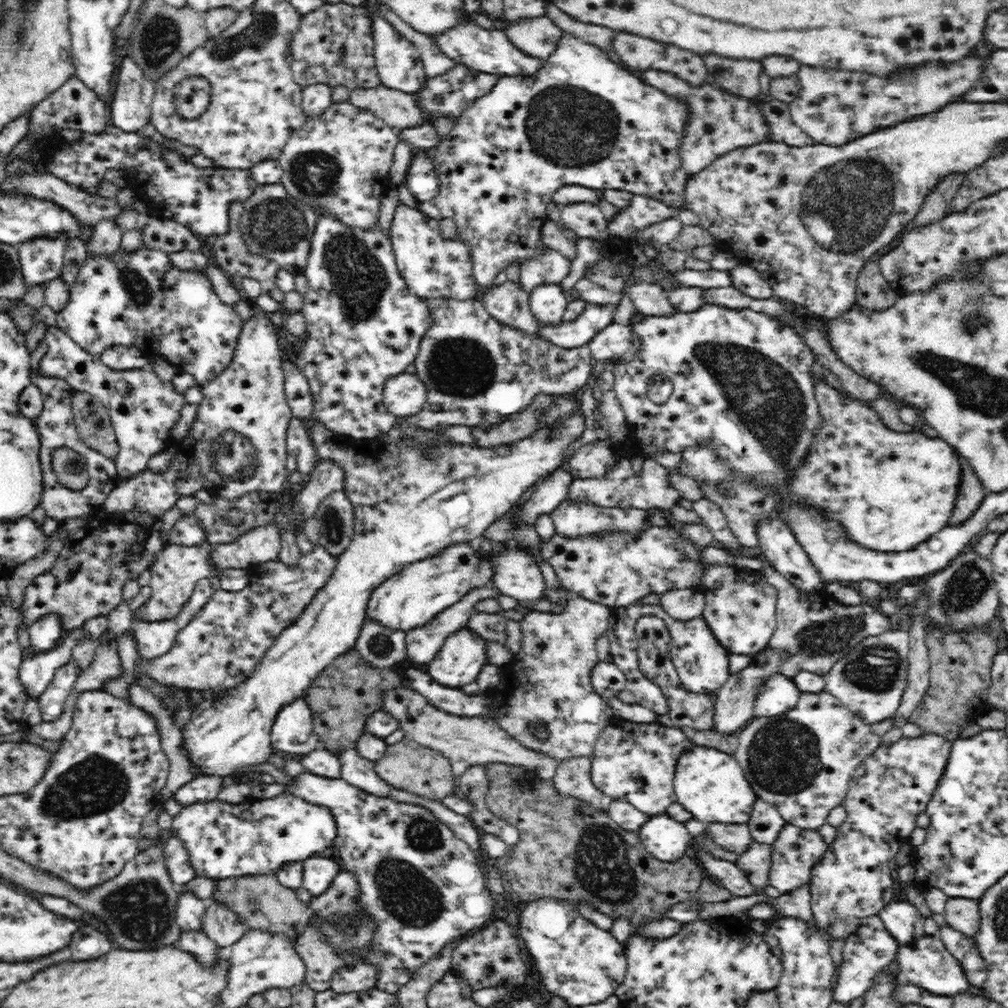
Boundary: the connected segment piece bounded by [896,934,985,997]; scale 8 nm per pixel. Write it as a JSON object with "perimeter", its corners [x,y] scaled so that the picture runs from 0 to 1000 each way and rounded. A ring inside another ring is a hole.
{"perimeter":[[[917,928],[911,933],[907,933],[904,937],[892,938],[890,942],[890,953],[893,960],[893,966],[896,972],[906,978],[911,978],[923,986],[929,988],[948,988],[948,986],[964,985],[968,988],[974,988],[977,981],[965,978],[959,971],[955,958],[944,945],[938,941],[938,937],[930,929]]]}

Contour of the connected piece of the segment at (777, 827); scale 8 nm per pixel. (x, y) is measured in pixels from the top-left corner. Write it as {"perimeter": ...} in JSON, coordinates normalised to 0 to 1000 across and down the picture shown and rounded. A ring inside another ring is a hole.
{"perimeter":[[[751,791],[741,818],[747,835],[765,838],[772,831],[772,826],[780,818],[780,815],[768,799]]]}

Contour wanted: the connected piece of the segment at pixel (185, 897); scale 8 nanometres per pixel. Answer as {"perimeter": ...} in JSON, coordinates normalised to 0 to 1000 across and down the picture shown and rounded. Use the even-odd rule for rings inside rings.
{"perimeter":[[[181,885],[176,890],[175,916],[181,925],[200,924],[200,916],[205,905],[205,894],[191,885]]]}

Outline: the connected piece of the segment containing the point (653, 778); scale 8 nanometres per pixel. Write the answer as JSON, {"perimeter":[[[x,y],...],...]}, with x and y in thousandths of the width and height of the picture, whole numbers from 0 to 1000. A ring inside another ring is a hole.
{"perimeter":[[[609,712],[594,728],[588,746],[583,750],[587,777],[606,793],[619,793],[639,808],[659,808],[672,795],[668,781],[672,754],[677,745],[688,739],[671,720]]]}

